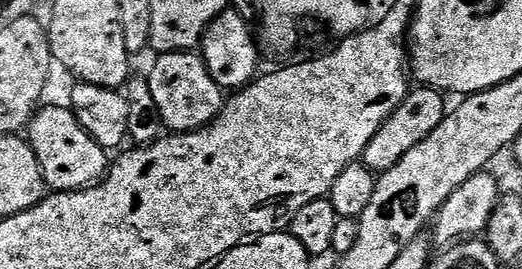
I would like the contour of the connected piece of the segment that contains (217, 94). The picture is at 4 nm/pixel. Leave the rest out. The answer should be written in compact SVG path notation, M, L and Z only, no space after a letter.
M195 51L190 52L165 52L155 57L156 62L151 70L148 70L147 78L151 92L152 104L157 117L169 127L171 133L191 132L199 128L207 127L213 118L221 111L226 99L224 90L210 78L206 70L203 57Z

